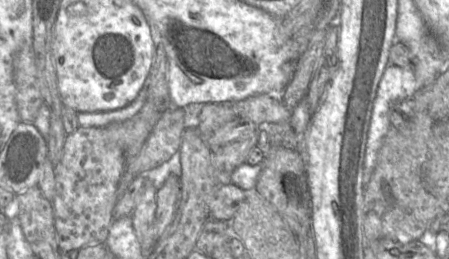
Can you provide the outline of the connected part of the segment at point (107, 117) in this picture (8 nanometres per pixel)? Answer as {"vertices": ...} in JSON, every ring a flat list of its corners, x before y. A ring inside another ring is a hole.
{"vertices":[[144,86,137,97,125,107,101,112,78,112,78,123,81,127,102,127,124,122,133,118,146,102,146,87]]}

